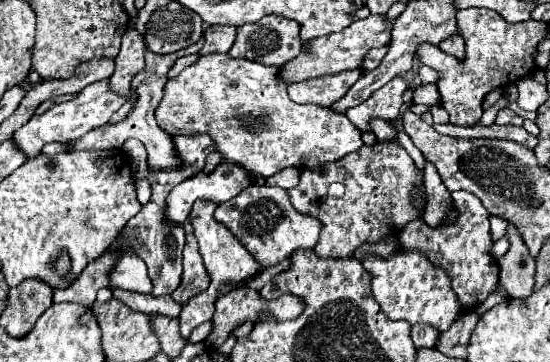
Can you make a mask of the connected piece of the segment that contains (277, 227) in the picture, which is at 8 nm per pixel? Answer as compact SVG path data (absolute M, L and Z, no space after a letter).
M250 185L234 199L220 203L214 211L214 217L236 235L236 239L256 259L260 269L278 265L280 261L290 257L294 249L314 249L320 235L320 221L312 219L310 215L298 213L290 203L288 193L280 187Z

